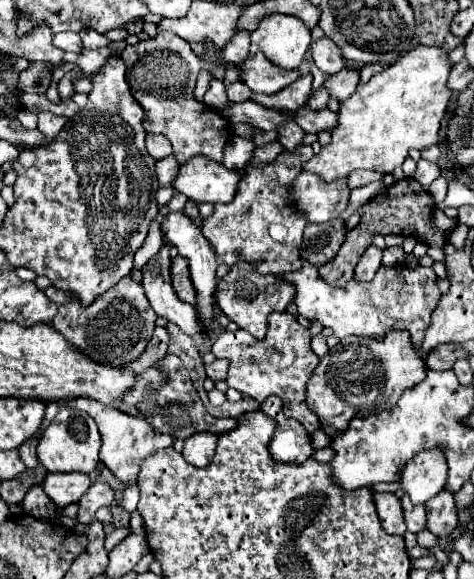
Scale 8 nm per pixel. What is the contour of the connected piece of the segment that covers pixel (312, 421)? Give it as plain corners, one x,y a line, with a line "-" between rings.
271,312
269,314
269,328
263,340
257,340
245,330
237,332
221,332
211,346
211,352
217,358
229,360
229,388
235,388
249,398
265,400
271,394
277,394
283,400
283,414
287,418
295,418
305,426
309,434
313,434
319,428
319,418
315,412
309,410
305,402
305,384
309,376
313,374
315,366
319,364
319,358
309,348
311,332
305,330
297,318
289,312

